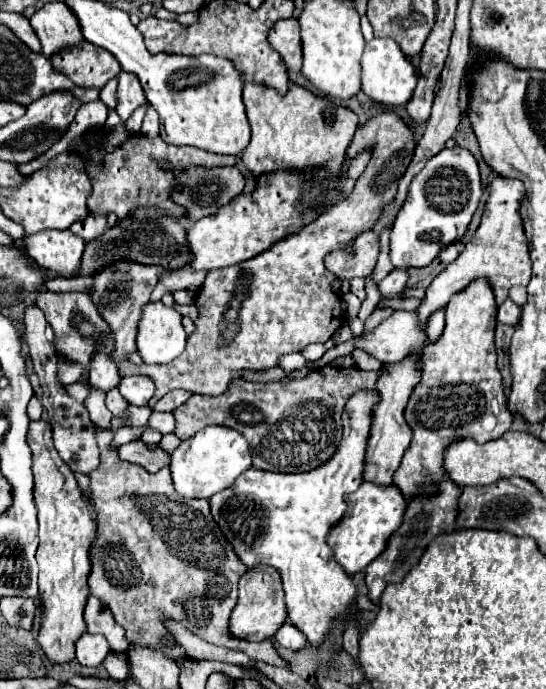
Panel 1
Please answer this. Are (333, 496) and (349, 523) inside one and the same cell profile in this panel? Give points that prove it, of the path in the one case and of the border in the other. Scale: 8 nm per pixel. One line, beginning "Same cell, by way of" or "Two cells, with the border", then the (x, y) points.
Two cells, with the border (336, 561), (333, 557), (332, 548), (328, 546), (327, 535), (332, 526), (335, 526), (336, 522), (346, 513), (345, 495), (355, 492), (363, 481)

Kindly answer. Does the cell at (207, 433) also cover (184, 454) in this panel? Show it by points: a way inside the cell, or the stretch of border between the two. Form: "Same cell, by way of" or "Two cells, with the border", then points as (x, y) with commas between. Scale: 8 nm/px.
Same cell, by way of (197, 450)

